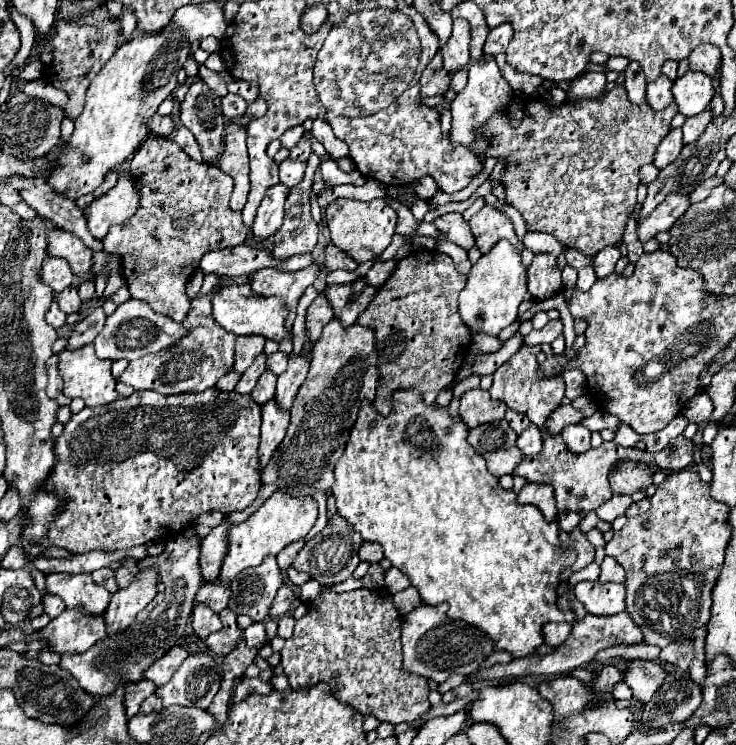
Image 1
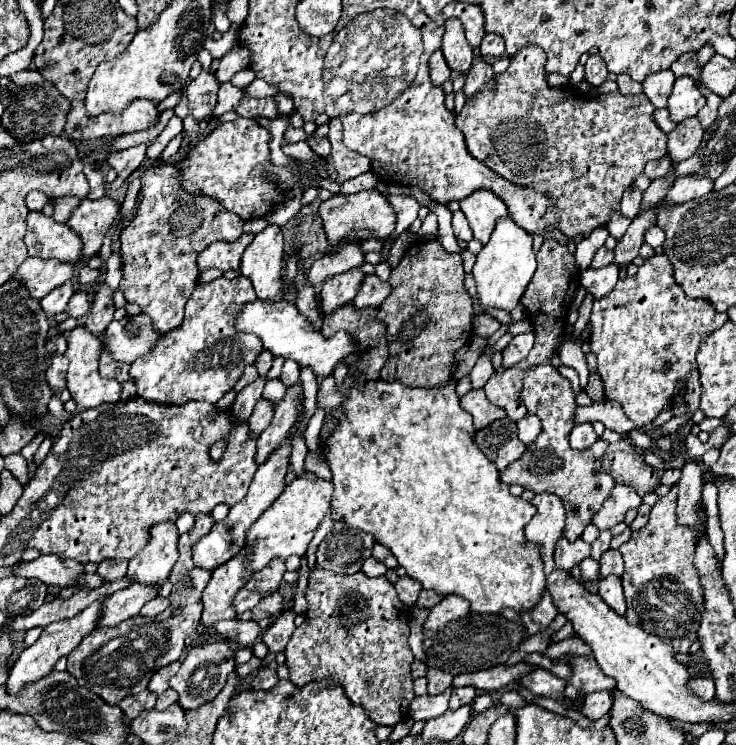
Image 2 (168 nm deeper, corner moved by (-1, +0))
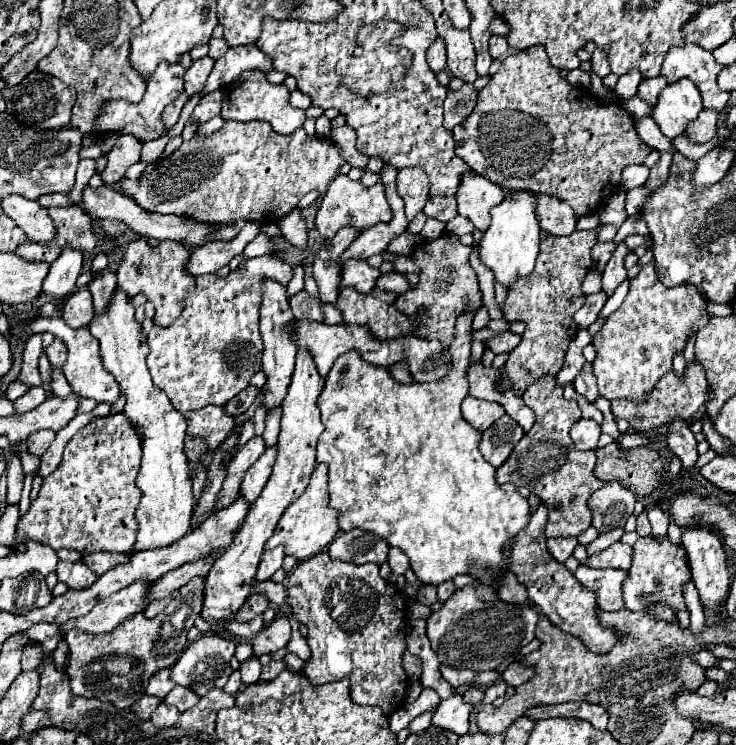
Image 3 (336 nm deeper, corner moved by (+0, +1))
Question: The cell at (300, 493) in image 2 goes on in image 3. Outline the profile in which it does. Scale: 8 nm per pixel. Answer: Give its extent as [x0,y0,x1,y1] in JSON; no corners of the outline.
[265,463,339,561]

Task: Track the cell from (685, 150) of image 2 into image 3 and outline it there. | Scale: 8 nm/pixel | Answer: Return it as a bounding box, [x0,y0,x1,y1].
[685,109,719,143]

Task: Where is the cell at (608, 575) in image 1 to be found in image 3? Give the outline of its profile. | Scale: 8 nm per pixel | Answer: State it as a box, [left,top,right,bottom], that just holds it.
[585,543,633,571]

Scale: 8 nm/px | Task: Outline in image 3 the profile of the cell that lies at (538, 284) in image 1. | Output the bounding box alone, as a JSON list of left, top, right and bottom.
[501,223,603,397]

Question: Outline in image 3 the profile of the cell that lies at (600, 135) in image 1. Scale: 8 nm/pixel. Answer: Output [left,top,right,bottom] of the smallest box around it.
[453,45,649,217]

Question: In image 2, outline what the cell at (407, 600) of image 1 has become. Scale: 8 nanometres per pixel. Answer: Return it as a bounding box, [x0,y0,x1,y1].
[416,590,442,608]

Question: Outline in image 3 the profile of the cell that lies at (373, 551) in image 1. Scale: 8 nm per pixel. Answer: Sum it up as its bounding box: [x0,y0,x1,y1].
[387,547,409,575]

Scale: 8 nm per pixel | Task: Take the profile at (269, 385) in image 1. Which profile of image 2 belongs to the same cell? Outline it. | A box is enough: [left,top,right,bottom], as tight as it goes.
[248,398,274,436]

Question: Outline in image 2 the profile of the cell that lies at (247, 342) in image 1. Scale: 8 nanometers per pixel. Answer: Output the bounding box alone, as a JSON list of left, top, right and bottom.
[234,364,258,392]

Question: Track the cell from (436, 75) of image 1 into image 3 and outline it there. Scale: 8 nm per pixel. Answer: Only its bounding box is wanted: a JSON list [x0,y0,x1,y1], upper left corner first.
[427,37,445,73]

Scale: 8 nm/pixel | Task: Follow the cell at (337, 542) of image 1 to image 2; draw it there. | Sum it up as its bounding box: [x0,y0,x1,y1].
[316,522,374,574]

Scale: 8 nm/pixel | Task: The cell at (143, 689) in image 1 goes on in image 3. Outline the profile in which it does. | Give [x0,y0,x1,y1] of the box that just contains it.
[131,695,161,721]

